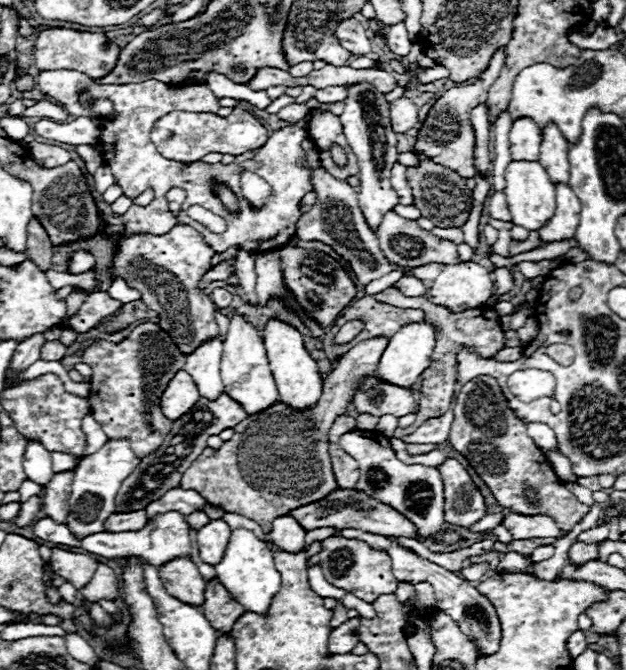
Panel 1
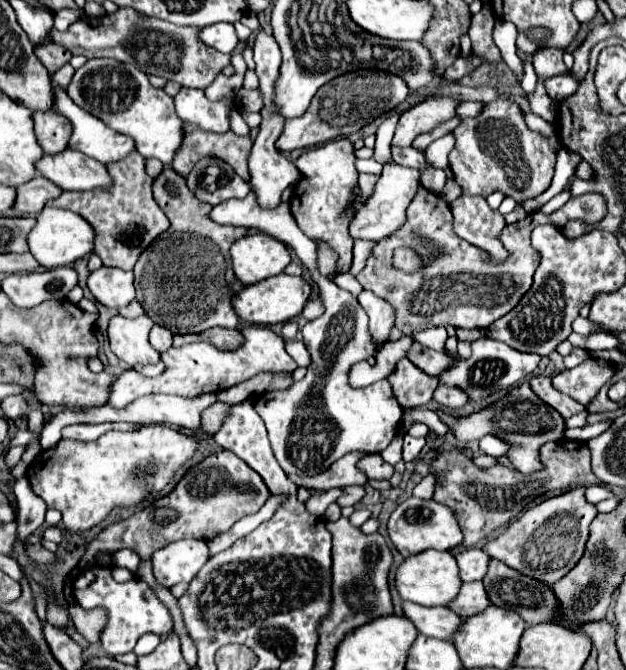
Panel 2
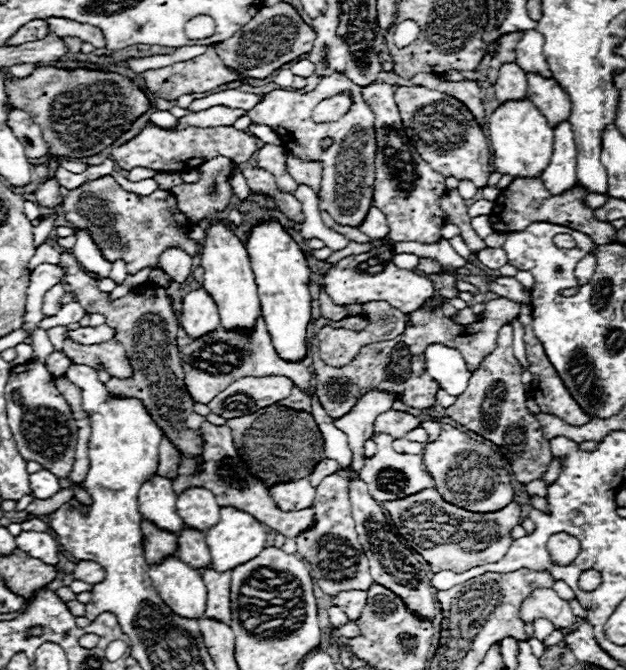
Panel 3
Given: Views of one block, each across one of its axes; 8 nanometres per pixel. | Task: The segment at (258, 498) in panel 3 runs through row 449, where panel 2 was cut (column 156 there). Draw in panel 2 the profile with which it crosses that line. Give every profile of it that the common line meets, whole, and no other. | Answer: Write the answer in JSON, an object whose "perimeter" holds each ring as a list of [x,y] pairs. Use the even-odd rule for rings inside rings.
{"perimeter":[[[132,152],[128,154],[128,158],[108,164],[108,176],[112,178],[112,186],[108,186],[108,192],[62,192],[60,198],[46,202],[46,206],[66,208],[80,214],[94,228],[94,252],[102,258],[104,266],[132,270],[138,256],[170,224],[166,214],[152,198],[152,178],[144,172],[144,162],[146,160],[138,152]]]}

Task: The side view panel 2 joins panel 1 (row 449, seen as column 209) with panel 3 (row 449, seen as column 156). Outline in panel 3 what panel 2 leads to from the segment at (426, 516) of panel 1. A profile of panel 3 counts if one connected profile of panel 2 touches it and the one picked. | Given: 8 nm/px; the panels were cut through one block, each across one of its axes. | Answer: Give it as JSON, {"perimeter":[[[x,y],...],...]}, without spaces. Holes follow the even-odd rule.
{"perimeter":[[[374,434],[372,440],[376,442],[376,454],[372,458],[364,458],[364,468],[360,470],[362,480],[366,480],[366,486],[374,500],[398,500],[402,496],[412,496],[414,492],[420,492],[424,488],[434,486],[434,480],[424,468],[420,454],[398,454],[392,450],[392,436],[390,434]]]}

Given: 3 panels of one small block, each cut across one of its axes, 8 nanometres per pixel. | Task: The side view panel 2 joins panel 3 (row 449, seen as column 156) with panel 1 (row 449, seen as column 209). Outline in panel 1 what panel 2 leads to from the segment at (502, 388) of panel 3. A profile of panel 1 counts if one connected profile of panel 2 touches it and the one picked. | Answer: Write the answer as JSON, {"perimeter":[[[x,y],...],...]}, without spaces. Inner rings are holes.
{"perimeter":[[[478,376],[460,390],[454,404],[454,422],[448,442],[468,458],[504,508],[528,516],[552,516],[564,532],[570,532],[590,510],[586,504],[578,502],[552,472],[544,452],[526,434],[526,424],[514,416],[498,380],[492,376]]]}

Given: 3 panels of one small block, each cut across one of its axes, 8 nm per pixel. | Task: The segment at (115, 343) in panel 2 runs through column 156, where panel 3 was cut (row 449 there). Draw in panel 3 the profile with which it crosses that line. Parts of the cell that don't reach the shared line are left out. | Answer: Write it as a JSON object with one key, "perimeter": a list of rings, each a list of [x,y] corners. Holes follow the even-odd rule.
{"perimeter":[[[370,390],[356,402],[356,406],[346,416],[342,416],[334,422],[334,426],[342,428],[342,432],[346,432],[346,436],[348,436],[348,444],[354,454],[352,468],[356,470],[356,474],[362,470],[364,442],[374,436],[374,420],[382,412],[390,410],[394,400],[396,400],[396,394],[392,394],[392,392]]]}

